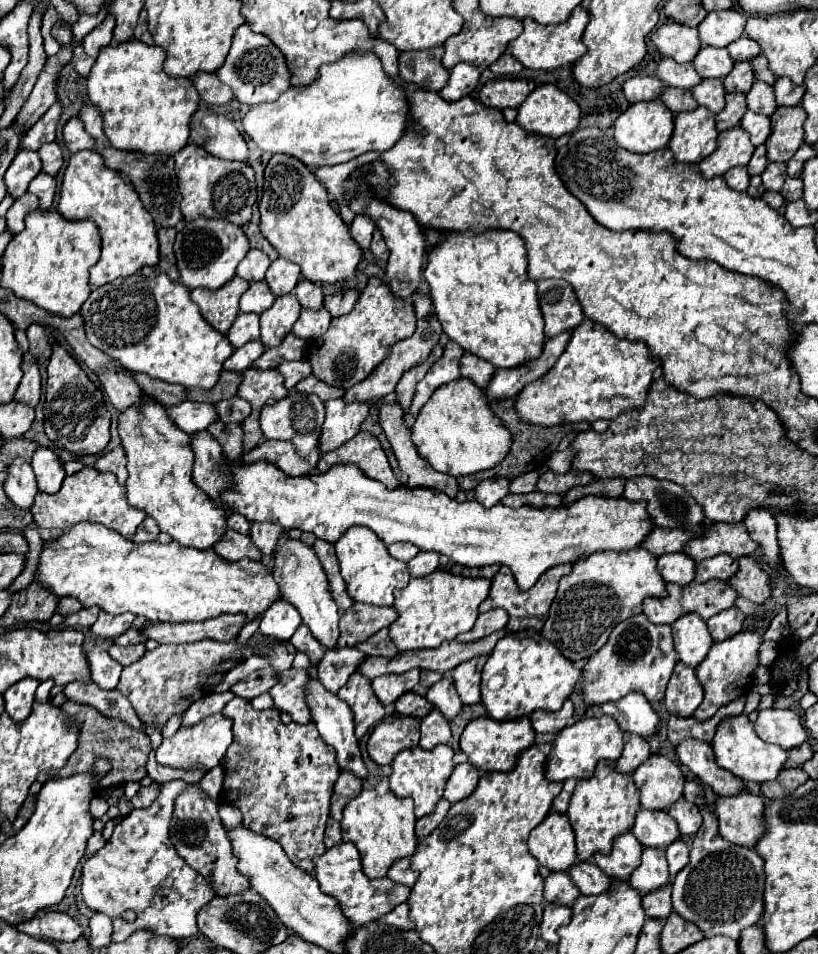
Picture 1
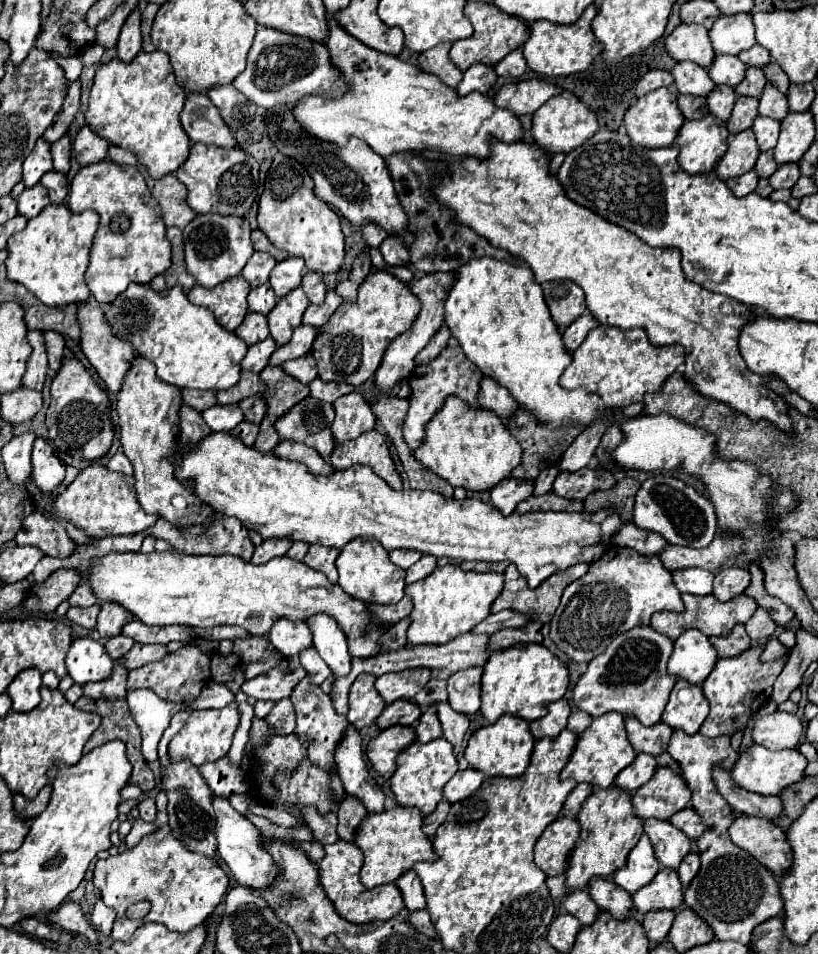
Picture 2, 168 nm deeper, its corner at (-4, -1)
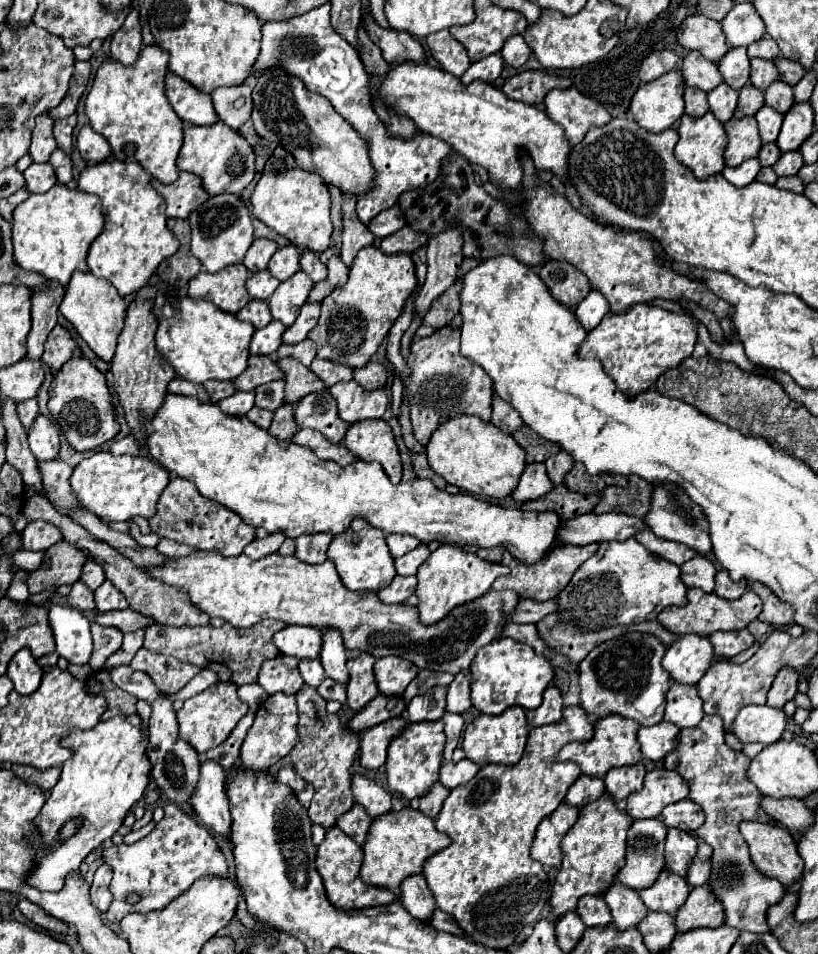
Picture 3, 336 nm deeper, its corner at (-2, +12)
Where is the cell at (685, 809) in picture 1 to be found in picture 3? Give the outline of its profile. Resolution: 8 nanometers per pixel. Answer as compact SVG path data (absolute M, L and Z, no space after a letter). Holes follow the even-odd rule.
M686 798L666 806L662 810L662 822L666 822L668 828L694 832L704 822L704 812L700 810L700 806L696 806L692 800Z

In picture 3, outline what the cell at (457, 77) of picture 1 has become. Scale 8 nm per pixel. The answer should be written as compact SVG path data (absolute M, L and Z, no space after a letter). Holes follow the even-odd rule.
M490 54L488 58L480 60L480 62L474 62L466 72L464 76L460 78L462 84L470 84L474 80L482 80L482 82L488 82L492 84L500 74L502 74L502 56L500 54Z

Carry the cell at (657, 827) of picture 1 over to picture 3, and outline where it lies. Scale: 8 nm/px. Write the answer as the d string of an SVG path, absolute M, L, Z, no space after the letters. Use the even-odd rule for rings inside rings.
M670 828L666 838L666 868L686 878L692 858L696 856L696 850L698 850L698 840L692 834Z

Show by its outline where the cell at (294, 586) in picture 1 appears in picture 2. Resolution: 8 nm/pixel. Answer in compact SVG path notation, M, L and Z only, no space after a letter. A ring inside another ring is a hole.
M326 613L312 615L308 621L308 627L314 635L314 647L318 649L320 657L330 665L334 677L342 677L350 671L350 659L346 645L346 635L340 629L340 625Z

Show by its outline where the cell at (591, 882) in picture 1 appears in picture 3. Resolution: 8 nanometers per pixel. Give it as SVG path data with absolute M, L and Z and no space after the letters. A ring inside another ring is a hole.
M618 882L612 884L612 890L602 896L612 912L614 924L618 930L636 928L644 916L648 914L648 908L644 906L640 894L636 890L628 890L626 886L620 886Z

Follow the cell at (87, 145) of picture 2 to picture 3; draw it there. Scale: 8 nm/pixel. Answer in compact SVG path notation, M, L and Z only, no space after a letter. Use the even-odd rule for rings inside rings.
M88 124L78 134L78 150L88 164L106 162L110 156L110 144L100 134L96 134Z

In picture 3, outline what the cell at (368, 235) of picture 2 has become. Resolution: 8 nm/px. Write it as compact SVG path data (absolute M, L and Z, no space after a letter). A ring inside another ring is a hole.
M392 206L390 210L384 210L376 216L376 220L370 222L370 230L374 236L380 236L380 238L386 238L394 232L398 232L400 228L404 228L404 212L400 206Z

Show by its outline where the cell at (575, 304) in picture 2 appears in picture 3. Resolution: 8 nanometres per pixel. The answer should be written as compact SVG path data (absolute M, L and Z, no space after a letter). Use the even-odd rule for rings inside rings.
M548 260L540 270L540 278L550 294L568 308L576 308L592 290L588 278L566 260Z

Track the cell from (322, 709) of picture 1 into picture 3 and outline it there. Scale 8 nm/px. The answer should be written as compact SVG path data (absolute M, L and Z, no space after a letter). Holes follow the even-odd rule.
M354 776L352 790L354 790L356 802L364 806L372 818L380 814L388 814L392 810L392 796L374 780L368 780L364 776Z

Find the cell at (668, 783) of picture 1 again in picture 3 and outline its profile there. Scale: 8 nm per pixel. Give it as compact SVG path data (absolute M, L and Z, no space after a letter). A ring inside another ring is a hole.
M652 770L644 778L642 790L634 792L626 800L626 812L632 818L656 818L660 812L674 802L688 796L688 784L676 772Z

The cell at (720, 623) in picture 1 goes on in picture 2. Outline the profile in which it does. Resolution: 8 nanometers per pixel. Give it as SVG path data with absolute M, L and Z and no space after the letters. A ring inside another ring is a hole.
M736 623L730 635L726 635L726 637L710 637L710 643L716 647L718 657L734 657L734 655L740 655L742 651L746 651L752 641L750 641L744 625Z

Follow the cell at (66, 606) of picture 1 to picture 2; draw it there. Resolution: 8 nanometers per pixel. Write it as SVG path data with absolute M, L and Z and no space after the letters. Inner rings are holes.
M80 583L80 585L74 589L74 593L70 595L68 603L70 603L70 607L86 609L86 607L90 607L90 605L98 603L98 599L94 599L94 593L90 591L90 587L88 587L86 583Z

